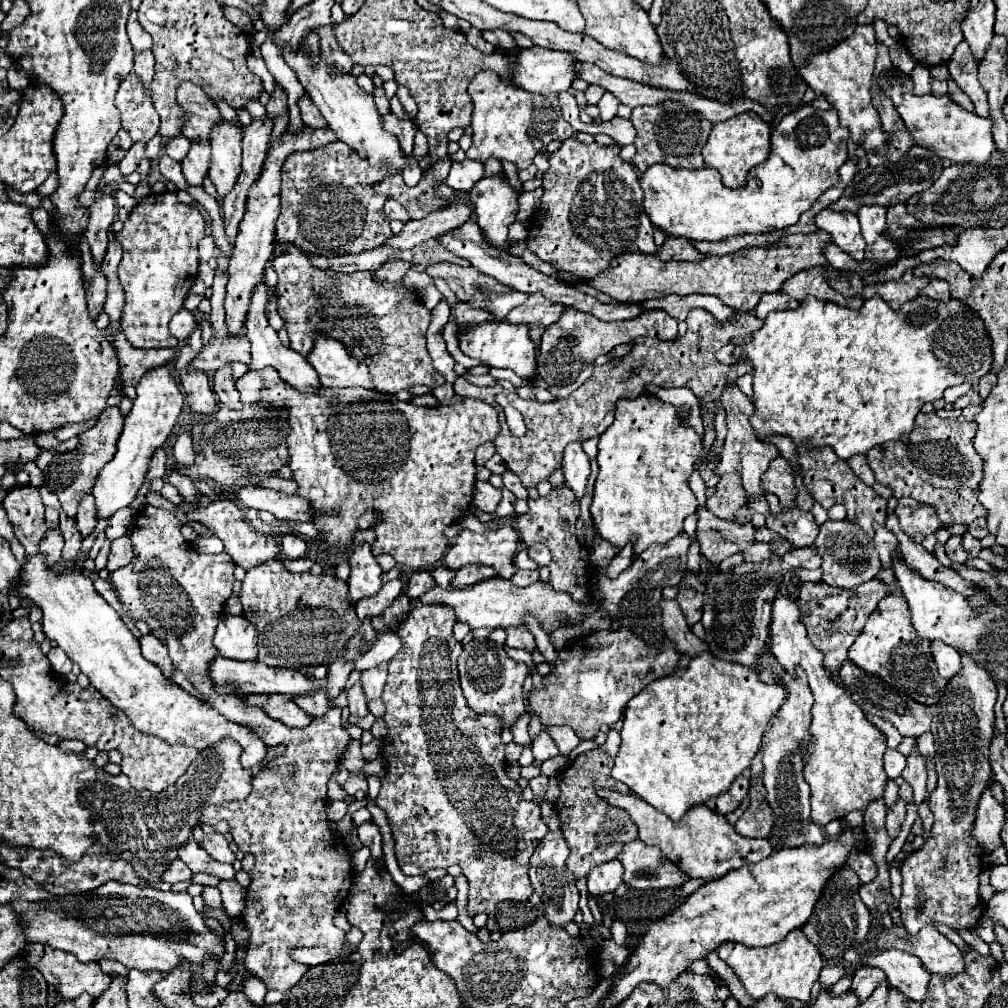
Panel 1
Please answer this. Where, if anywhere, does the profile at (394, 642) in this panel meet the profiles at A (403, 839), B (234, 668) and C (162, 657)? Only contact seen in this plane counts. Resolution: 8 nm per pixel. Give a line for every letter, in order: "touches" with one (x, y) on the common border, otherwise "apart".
A: touches (400, 648)
B: apart
C: apart

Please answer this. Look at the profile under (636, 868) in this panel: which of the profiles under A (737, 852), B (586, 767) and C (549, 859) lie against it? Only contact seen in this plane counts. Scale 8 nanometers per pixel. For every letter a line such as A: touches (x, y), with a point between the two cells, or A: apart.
A: touches (665, 856)
B: touches (625, 845)
C: apart

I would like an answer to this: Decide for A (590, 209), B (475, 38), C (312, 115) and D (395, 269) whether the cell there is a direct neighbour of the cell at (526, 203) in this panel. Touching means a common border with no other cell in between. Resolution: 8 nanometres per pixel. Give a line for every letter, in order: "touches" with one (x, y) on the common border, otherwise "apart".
A: touches (540, 202)
B: apart
C: apart
D: apart

